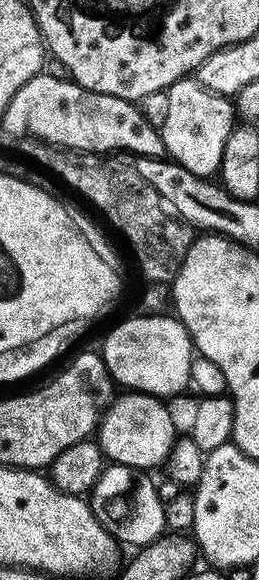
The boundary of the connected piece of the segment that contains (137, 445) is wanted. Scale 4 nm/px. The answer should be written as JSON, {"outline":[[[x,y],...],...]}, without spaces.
{"outline":[[[125,391],[114,396],[110,406],[102,415],[95,430],[95,440],[101,447],[101,452],[112,464],[126,465],[132,469],[142,471],[153,471],[153,468],[164,466],[169,459],[169,452],[173,449],[173,443],[178,436],[179,430],[173,426],[173,417],[169,414],[169,409],[164,400],[150,397],[149,394],[140,391]]]}

